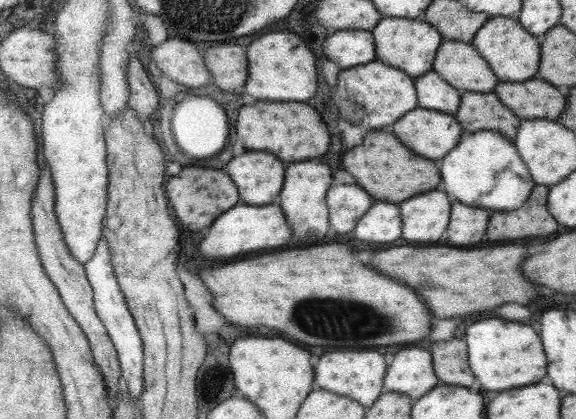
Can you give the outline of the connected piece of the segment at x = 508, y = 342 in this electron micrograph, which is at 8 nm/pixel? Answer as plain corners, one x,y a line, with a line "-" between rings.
482,319
466,327
468,363
474,377
486,391
504,391
540,381
546,375
546,359
540,337
528,327
504,319

